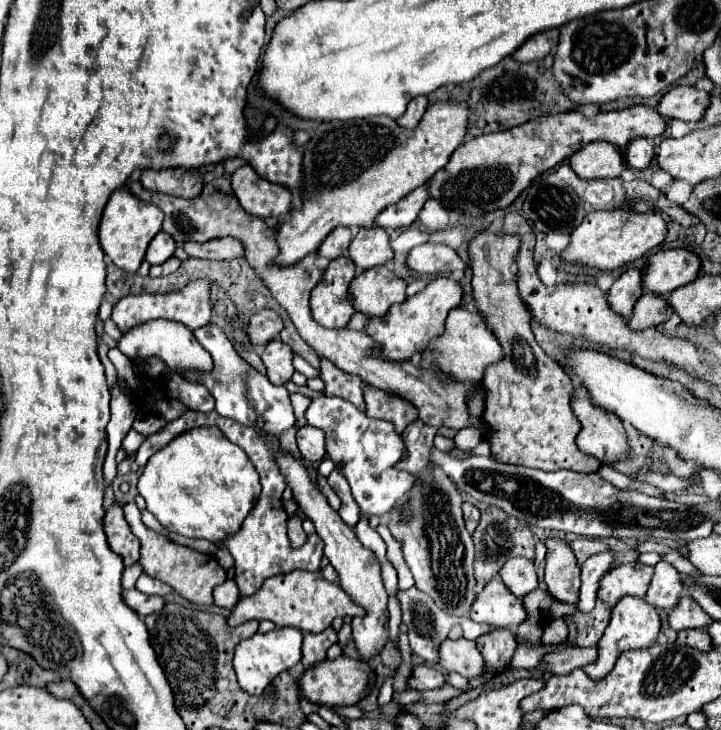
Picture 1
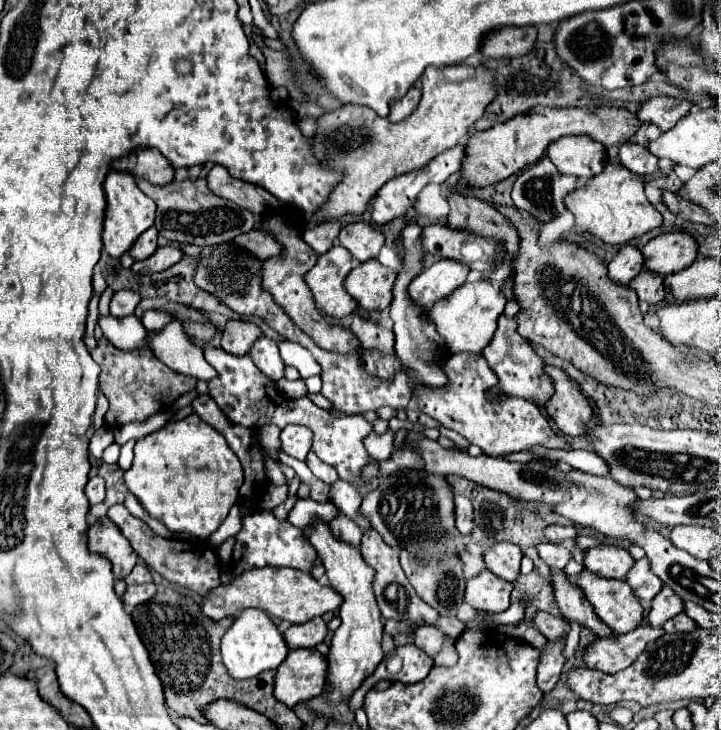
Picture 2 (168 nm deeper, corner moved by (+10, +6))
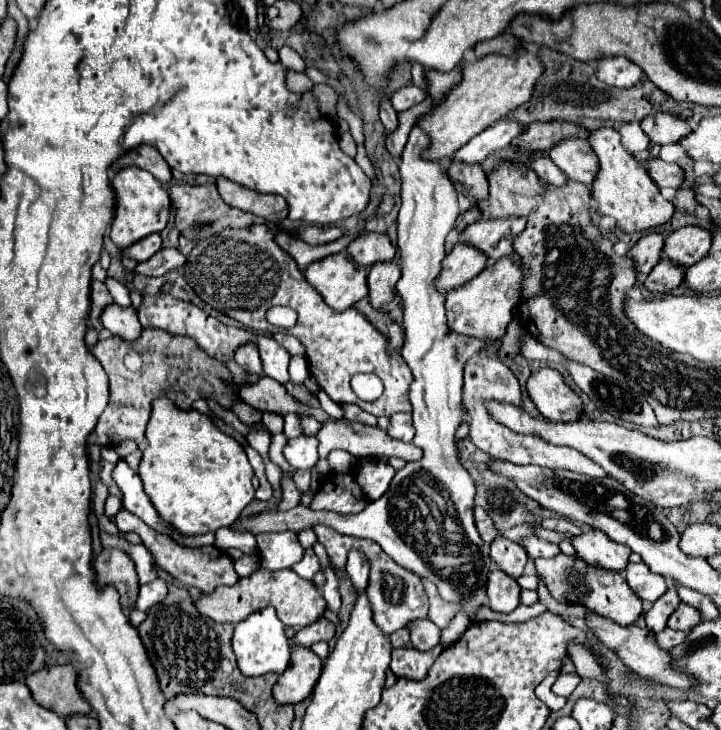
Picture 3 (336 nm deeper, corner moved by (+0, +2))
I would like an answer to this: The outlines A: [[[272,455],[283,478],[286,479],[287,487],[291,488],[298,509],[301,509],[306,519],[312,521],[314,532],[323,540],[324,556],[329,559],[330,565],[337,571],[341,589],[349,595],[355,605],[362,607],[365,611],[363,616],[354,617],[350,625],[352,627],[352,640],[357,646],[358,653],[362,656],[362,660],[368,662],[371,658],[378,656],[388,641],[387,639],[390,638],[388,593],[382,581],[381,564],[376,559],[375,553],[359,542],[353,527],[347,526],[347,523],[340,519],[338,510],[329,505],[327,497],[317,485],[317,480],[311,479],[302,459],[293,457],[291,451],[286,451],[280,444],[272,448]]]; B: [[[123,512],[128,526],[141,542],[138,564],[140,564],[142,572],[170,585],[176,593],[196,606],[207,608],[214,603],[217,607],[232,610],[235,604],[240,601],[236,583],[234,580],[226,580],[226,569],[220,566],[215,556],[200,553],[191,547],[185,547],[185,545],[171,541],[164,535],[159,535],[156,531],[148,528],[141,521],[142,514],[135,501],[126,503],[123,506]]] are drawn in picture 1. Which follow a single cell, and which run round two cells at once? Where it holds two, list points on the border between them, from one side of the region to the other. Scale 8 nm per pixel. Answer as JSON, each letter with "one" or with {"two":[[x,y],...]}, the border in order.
{"A":"one","B":{"two":[[226,580],[220,582],[212,590],[211,594],[214,602]]}}

